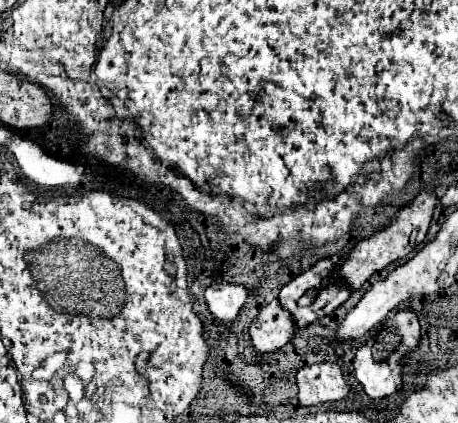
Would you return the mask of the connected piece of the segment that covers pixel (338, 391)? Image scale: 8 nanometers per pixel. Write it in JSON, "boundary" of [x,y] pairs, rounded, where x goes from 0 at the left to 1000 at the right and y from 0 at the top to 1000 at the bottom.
{"boundary":[[[734,858],[668,863],[646,887],[655,957],[694,957],[760,939],[764,910]]]}

